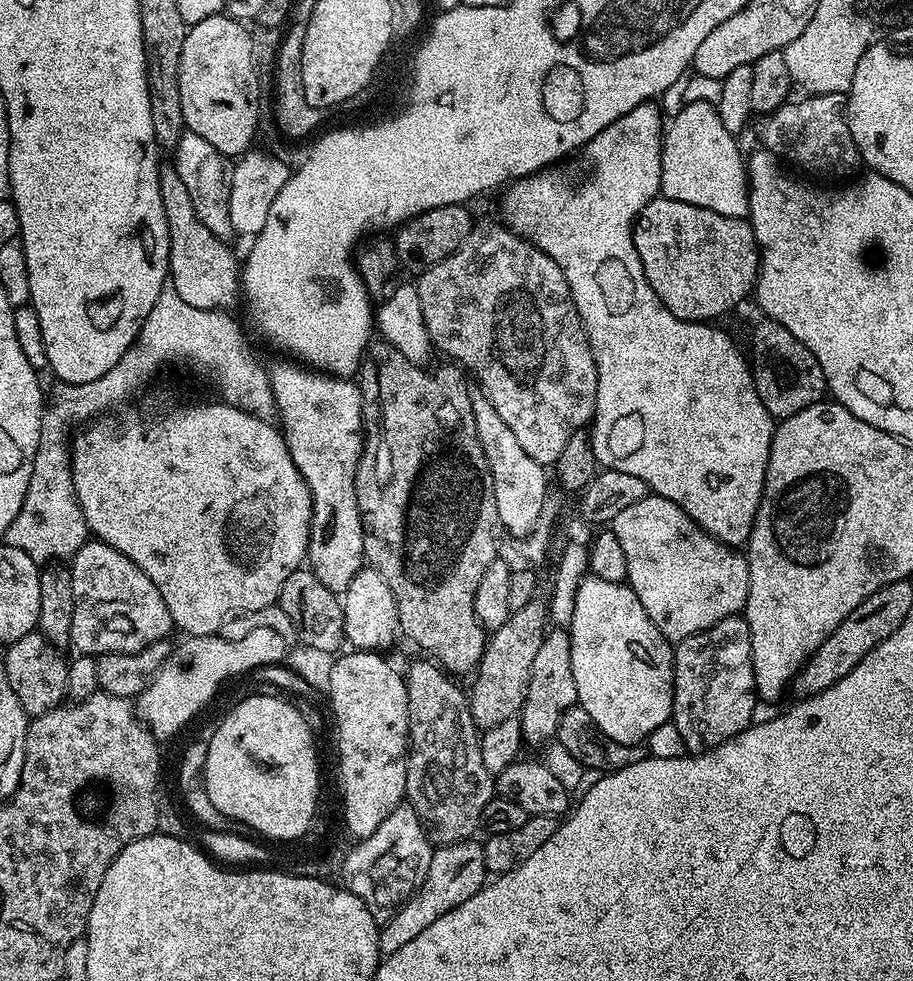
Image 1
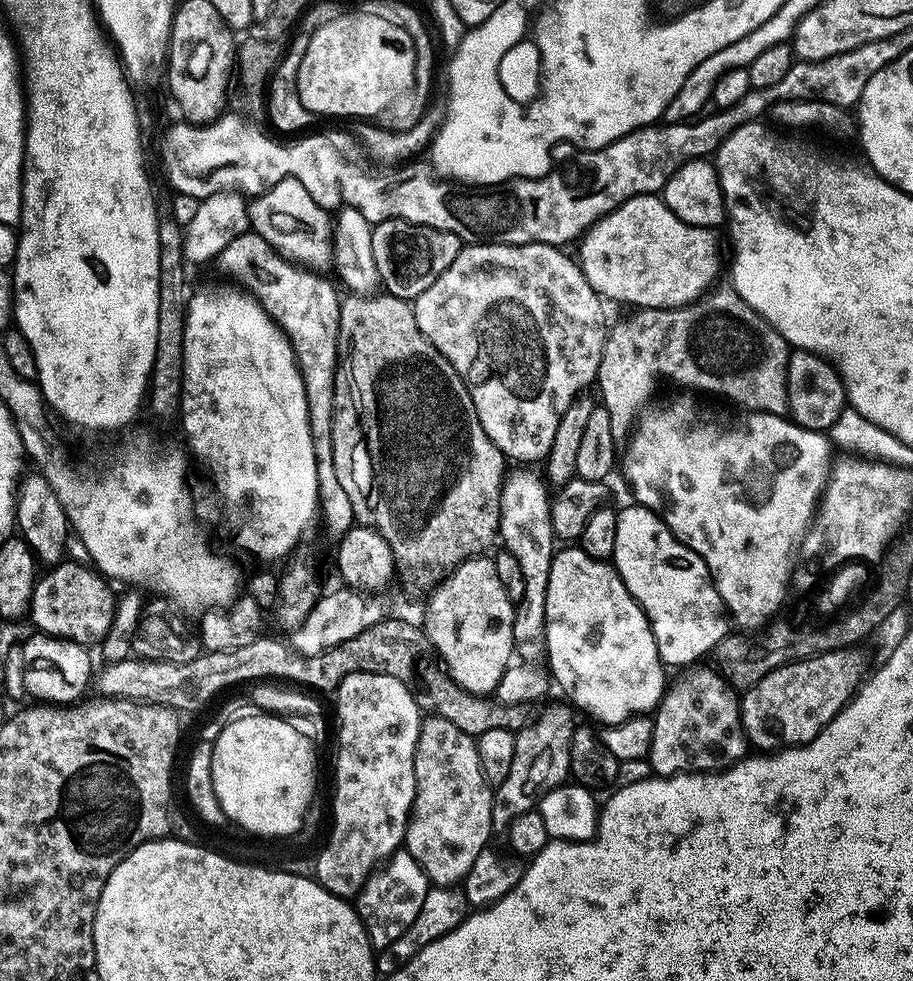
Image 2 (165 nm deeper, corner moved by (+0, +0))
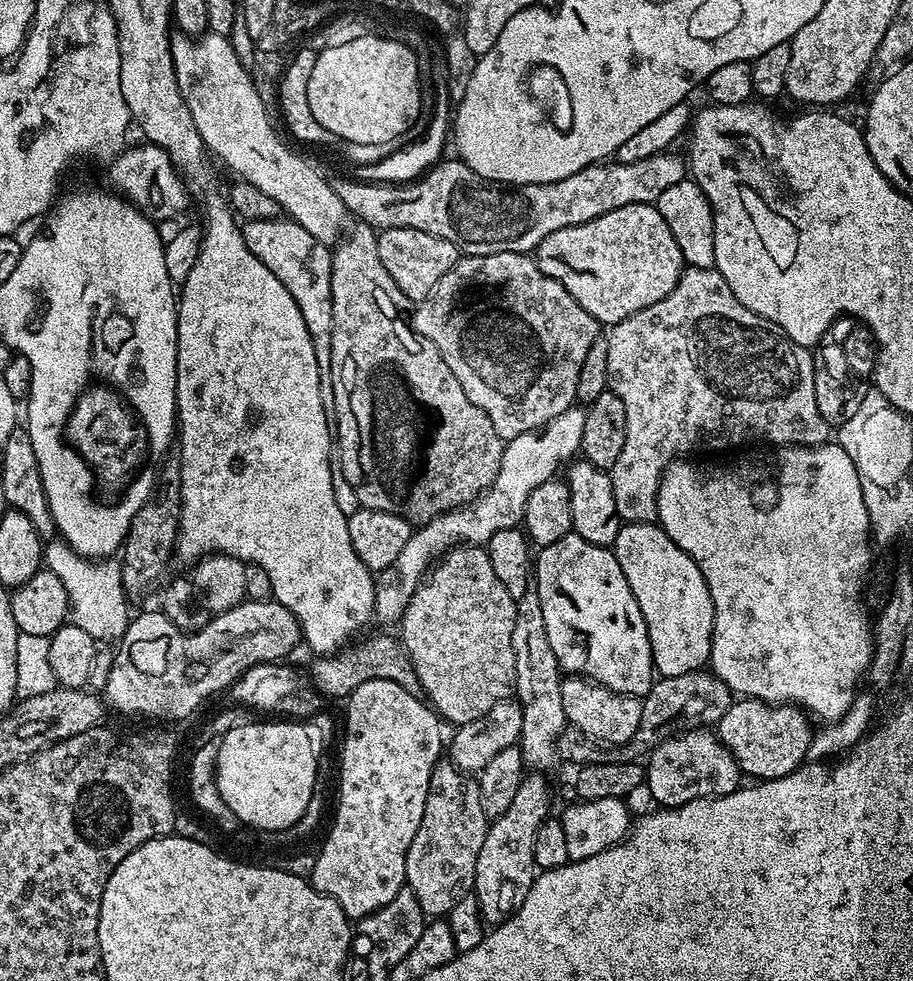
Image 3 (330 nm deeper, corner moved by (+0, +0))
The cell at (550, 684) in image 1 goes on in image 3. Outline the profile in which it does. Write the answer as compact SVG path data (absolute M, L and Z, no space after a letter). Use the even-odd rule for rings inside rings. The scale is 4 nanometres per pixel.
M525 775L518 790L507 797L508 805L505 806L504 813L489 823L486 842L482 842L482 850L478 850L474 895L481 916L492 926L504 923L518 906L522 906L538 875L534 862L534 834L538 834L540 823L549 819L548 807L552 804L552 792L544 777L547 775L528 775L532 776Z

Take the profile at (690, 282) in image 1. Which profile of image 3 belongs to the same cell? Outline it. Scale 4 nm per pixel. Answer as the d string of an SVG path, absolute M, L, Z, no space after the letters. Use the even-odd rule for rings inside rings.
M655 203L627 204L595 221L600 228L592 228L592 232L604 232L612 266L584 268L584 300L579 300L578 306L601 325L611 326L666 298L676 288L686 265L682 250L678 250L678 242L674 242L674 234L670 234L670 226L666 226L666 218L662 218Z

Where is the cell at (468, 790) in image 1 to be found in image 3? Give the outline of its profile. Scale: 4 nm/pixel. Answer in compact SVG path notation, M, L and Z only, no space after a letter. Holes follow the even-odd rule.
M436 763L428 787L426 810L422 810L422 826L418 826L418 834L414 834L414 842L410 842L410 850L406 854L404 875L407 887L414 894L425 917L447 917L448 912L454 910L454 906L458 906L458 902L462 902L462 898L466 898L475 889L478 850L482 850L482 842L486 842L490 823L490 816L484 813L483 798L481 785L461 772L455 764Z

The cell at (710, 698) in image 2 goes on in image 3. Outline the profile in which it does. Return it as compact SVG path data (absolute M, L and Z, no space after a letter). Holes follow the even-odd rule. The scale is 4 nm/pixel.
M704 726L669 736L651 749L646 757L646 789L661 808L677 808L707 796L725 796L736 791L741 784L742 773L736 759L720 741L719 735Z

